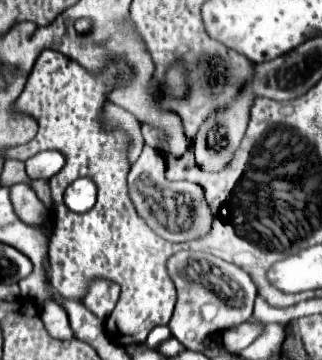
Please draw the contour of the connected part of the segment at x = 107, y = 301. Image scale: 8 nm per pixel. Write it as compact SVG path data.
M94 282L94 286L90 286L90 294L82 302L100 320L106 320L116 306L118 294L120 294L118 284L114 284L114 282Z

